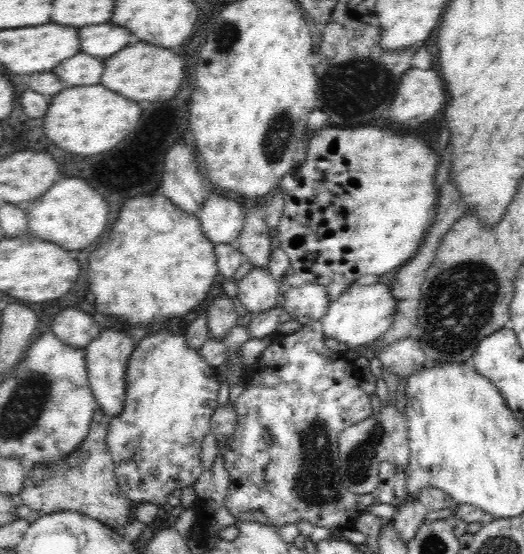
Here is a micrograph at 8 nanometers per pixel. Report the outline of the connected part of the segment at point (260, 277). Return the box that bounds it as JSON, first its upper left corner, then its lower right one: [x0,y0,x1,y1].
[236,266,278,315]

